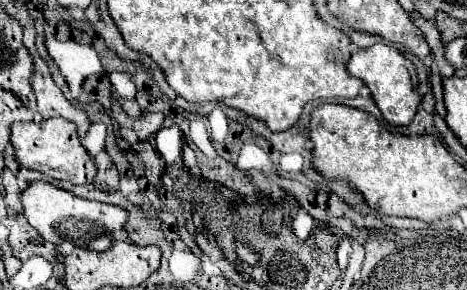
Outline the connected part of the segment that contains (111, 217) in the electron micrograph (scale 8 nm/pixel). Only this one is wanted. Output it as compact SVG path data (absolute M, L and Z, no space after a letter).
M47 181L29 183L21 191L21 203L23 203L23 215L27 223L33 229L37 229L37 233L45 241L57 245L63 251L69 247L87 247L93 251L103 251L111 245L113 233L121 231L123 223L127 221L127 211L123 211L121 207L81 199Z

